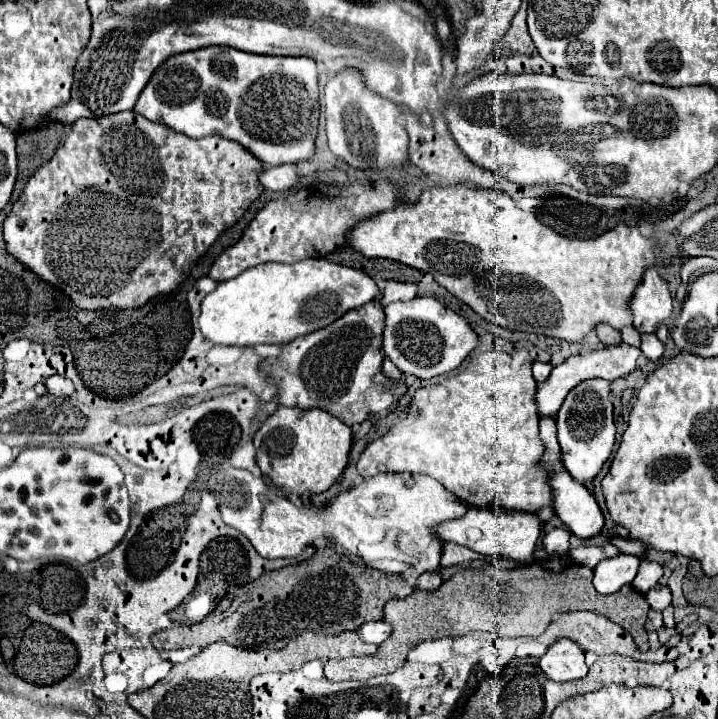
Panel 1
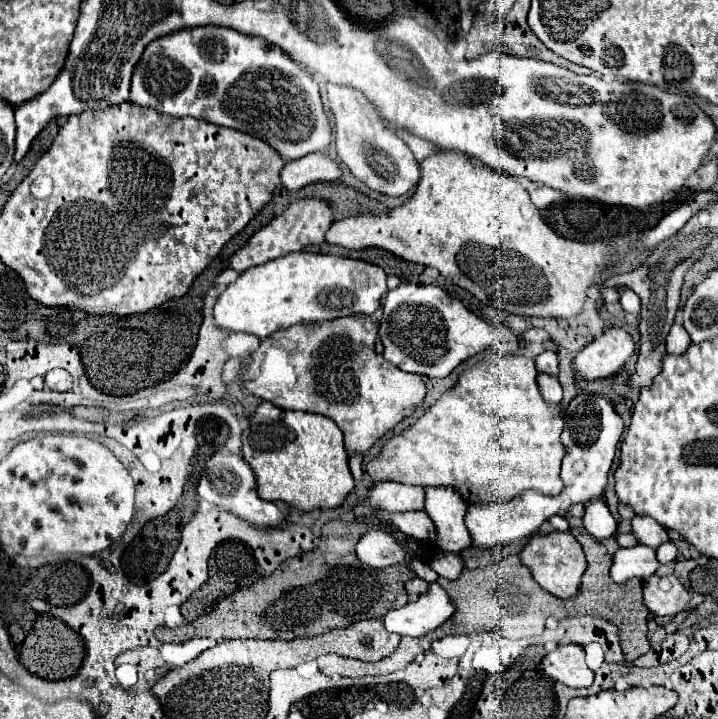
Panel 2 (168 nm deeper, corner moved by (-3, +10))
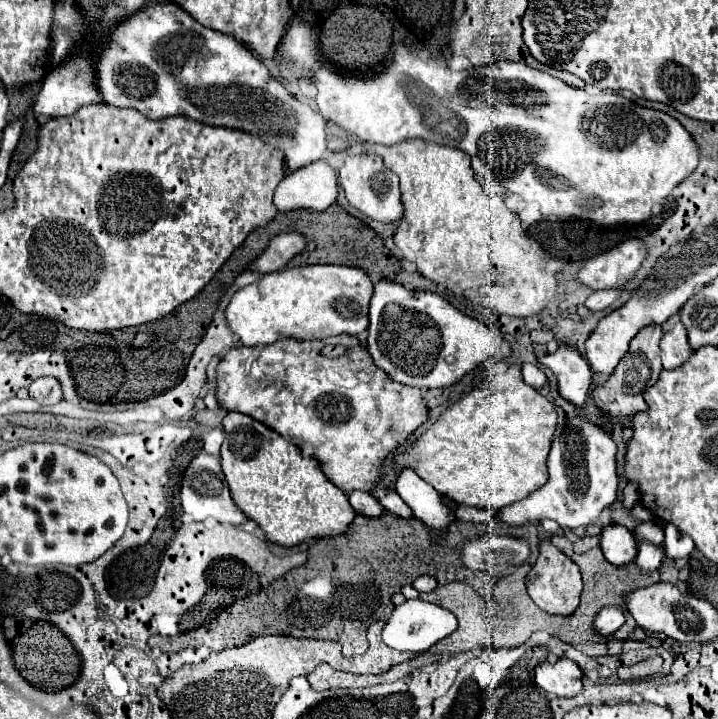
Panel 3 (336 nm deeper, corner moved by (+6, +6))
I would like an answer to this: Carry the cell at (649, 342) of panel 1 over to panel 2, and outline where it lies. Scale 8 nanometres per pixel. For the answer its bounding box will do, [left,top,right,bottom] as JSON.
[667,323,691,355]

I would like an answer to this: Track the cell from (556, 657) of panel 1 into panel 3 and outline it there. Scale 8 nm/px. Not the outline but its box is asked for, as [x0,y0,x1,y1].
[534,659,582,697]

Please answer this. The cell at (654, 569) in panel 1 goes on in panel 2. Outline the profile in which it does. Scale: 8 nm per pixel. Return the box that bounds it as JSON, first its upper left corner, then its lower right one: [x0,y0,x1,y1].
[657,541,679,565]

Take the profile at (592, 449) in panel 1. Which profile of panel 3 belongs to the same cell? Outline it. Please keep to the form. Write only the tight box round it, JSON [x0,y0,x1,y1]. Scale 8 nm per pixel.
[496,415,620,529]

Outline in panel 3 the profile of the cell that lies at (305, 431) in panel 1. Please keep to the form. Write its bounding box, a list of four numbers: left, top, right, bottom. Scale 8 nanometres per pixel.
[222,411,356,547]

